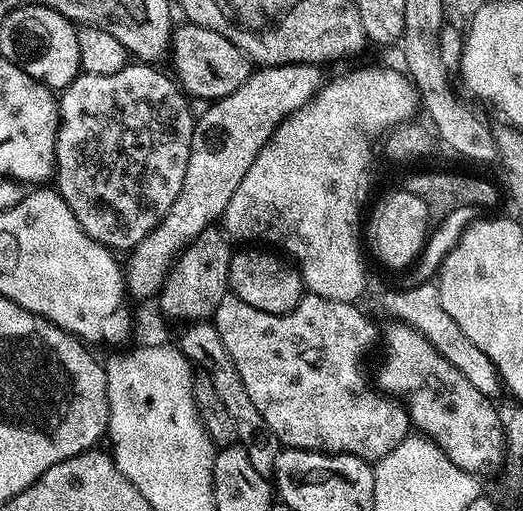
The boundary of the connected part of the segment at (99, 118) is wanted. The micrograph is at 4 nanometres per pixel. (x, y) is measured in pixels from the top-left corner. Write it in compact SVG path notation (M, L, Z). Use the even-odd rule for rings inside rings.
M134 61L120 68L116 73L108 73L107 75L79 73L79 75L65 87L58 99L58 140L54 146L56 190L58 194L61 195L63 201L68 205L68 209L72 209L76 221L80 221L84 233L88 237L95 239L98 243L102 243L104 246L118 253L121 253L121 251L123 251L123 253L129 252L140 241L144 241L144 237L148 232L166 216L168 209L172 209L172 201L176 201L176 197L180 193L180 185L184 185L184 174L182 171L162 171L162 167L150 167L150 163L146 163L146 167L142 167L142 163L130 163L130 159L188 159L186 143L192 145L192 133L194 132L196 116L192 110L191 104L188 102L187 96L184 94L182 88L178 86L177 82L175 82L167 72L166 76L164 72L157 71L156 68L157 66L154 65L147 65L141 61ZM102 159L106 159L106 167L98 167L98 163L102 163Z

